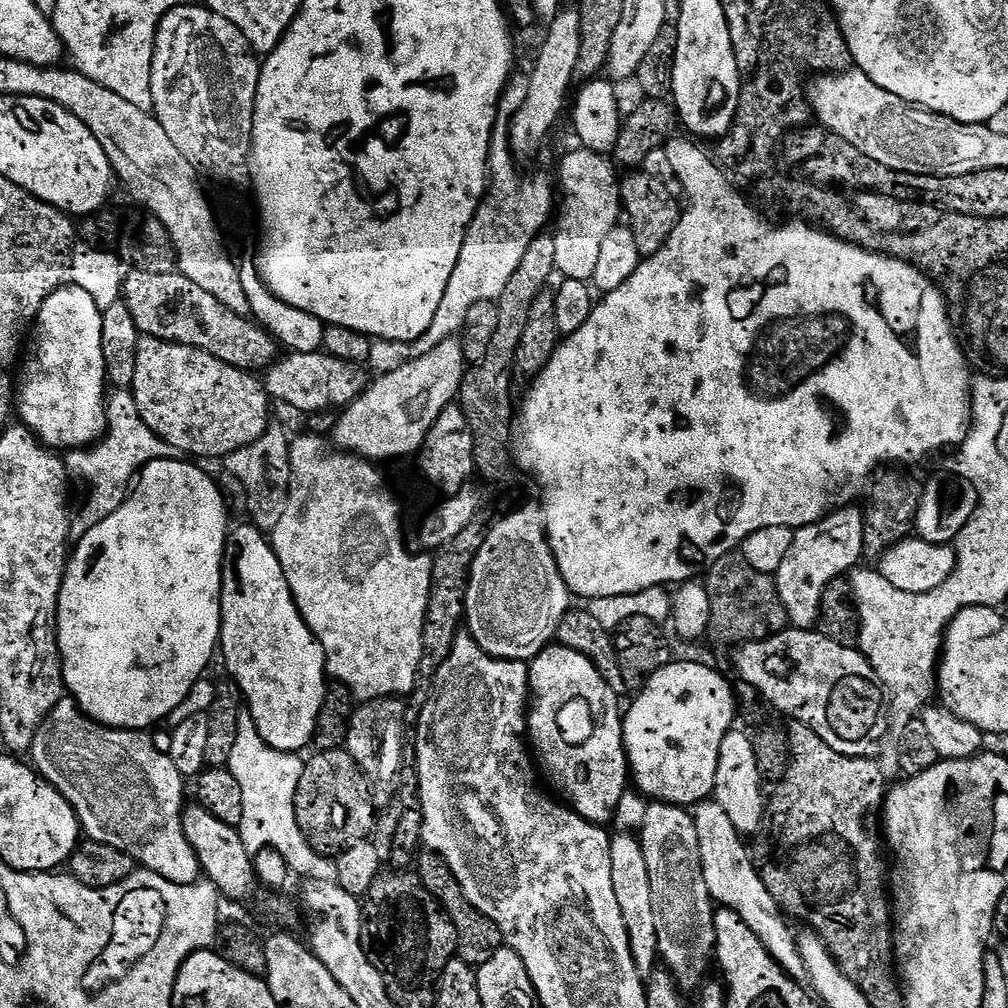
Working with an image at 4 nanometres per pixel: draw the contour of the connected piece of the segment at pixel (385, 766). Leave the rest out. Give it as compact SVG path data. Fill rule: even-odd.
M387 696L382 700L367 700L353 711L348 731L346 751L352 755L354 762L358 762L375 795L381 801L384 799L384 802L391 801L397 795L400 785L406 733L403 718L405 705L403 699L395 696Z

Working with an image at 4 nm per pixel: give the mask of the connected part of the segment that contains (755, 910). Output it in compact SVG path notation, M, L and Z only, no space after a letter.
M715 798L700 801L691 809L692 821L698 830L698 850L702 858L702 874L706 878L706 886L710 890L713 901L720 908L729 908L758 934L762 946L775 960L780 967L792 977L800 982L805 979L804 963L800 957L800 946L797 937L792 936L788 929L789 921L782 911L776 899L766 890L764 879L760 877L760 869L754 863L752 856L748 853L748 848L744 845L745 837L730 822L730 817L726 815L726 810L718 806Z

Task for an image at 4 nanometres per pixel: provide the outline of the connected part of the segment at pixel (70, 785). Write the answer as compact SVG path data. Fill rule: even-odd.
M65 698L42 722L34 738L30 760L36 771L60 791L66 802L70 802L87 839L114 846L114 850L122 850L122 854L130 854L141 869L175 884L194 884L201 879L200 863L184 826L185 777L180 775L167 751L156 749L148 734L140 730L105 728L84 715L75 700Z

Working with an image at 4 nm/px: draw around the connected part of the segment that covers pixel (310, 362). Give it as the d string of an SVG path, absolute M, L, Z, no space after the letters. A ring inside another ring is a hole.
M323 350L310 354L288 352L263 373L262 383L275 403L289 404L296 412L328 412L331 408L347 408L364 393L370 383L364 371L361 365L342 362Z

